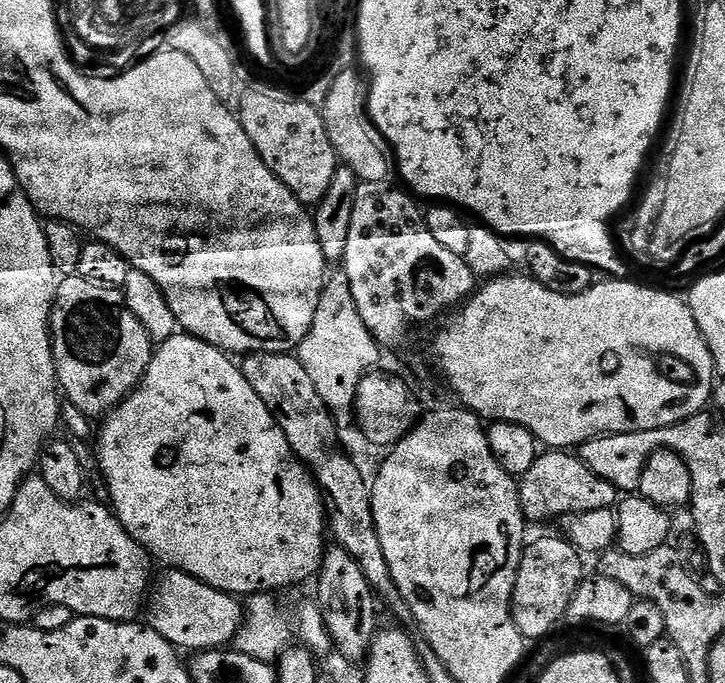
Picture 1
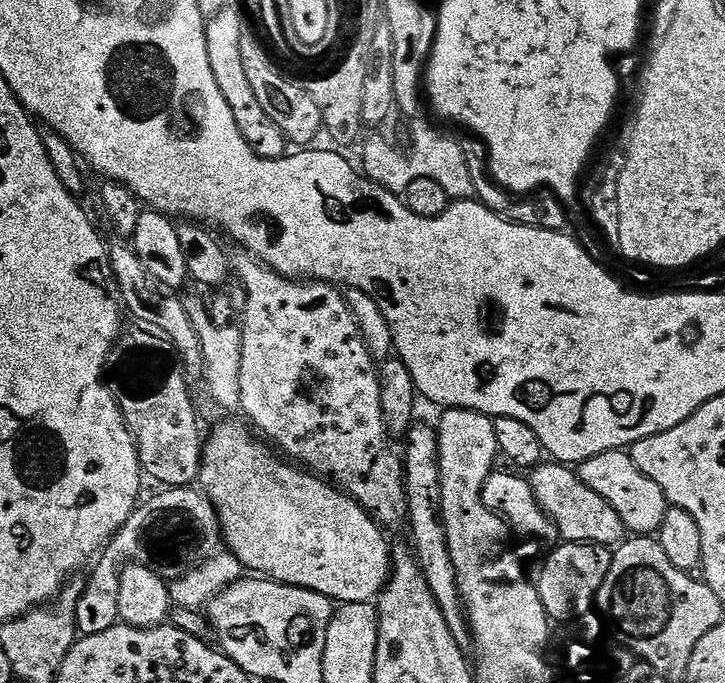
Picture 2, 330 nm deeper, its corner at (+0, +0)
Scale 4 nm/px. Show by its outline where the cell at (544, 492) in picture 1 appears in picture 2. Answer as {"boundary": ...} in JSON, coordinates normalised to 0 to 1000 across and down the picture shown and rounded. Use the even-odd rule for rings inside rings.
{"boundary":[[[851,659],[825,665],[819,671],[808,671],[797,681],[800,704],[819,723],[830,723],[847,747],[858,758],[862,775],[872,782],[905,782],[909,780],[913,764],[919,758],[924,742],[919,723],[913,723],[913,712],[902,706],[902,700],[891,700],[880,682],[874,682],[870,666],[865,660]]]}

